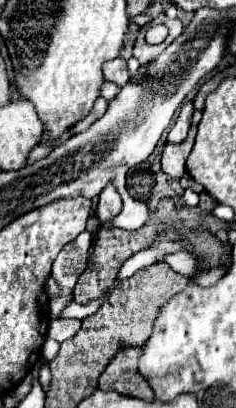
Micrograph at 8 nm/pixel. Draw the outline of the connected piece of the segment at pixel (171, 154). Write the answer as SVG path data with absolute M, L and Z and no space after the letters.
M191 127L185 143L165 145L161 155L161 167L163 167L163 173L167 173L171 179L181 179L185 175L185 161L193 149L193 141L195 141L195 129Z

